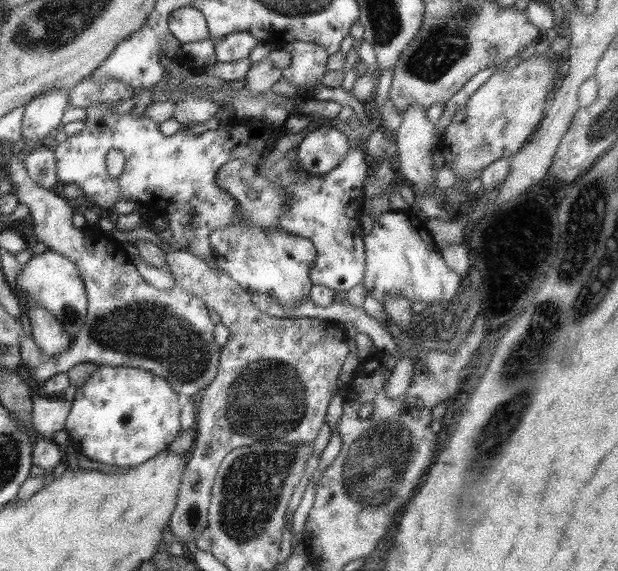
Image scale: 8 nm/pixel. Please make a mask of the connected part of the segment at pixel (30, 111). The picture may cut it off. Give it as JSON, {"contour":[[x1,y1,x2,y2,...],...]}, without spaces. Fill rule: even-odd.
{"contour":[[53,89,31,99,25,105,21,123,21,150,41,145,44,137,56,132,68,105,69,94,64,89]]}

